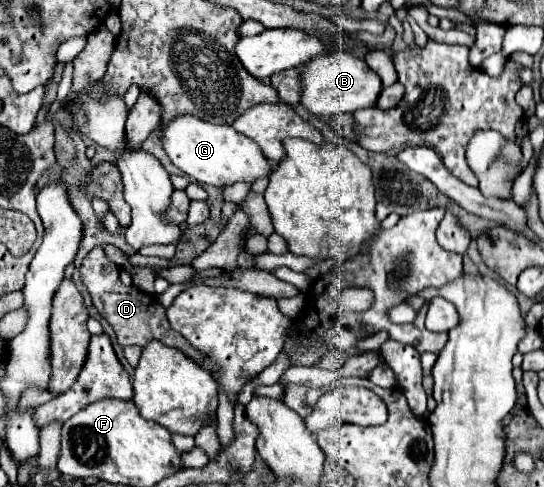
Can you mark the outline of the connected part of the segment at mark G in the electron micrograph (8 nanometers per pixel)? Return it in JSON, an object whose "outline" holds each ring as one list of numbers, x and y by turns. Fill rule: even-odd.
{"outline":[[178,116,164,124,160,140,172,164,200,184,216,188,226,188,234,182,254,184,258,178,264,178,272,172,272,166,262,154,260,146,252,138,238,134,232,126,226,124,218,126,198,120,196,116]]}

